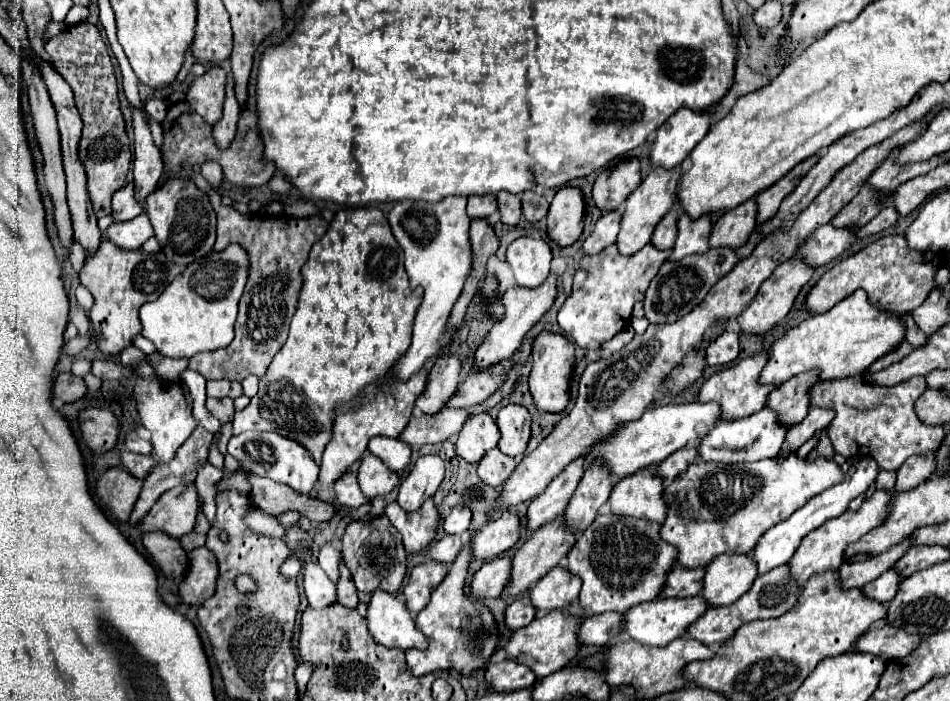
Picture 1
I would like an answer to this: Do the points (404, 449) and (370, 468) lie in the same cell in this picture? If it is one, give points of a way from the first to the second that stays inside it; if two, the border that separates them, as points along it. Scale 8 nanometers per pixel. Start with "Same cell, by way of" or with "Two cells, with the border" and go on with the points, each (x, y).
Two cells, with the border (367, 452), (374, 454), (377, 458), (380, 458), (383, 461), (383, 464), (385, 464), (387, 468), (393, 470), (393, 472), (400, 474)

